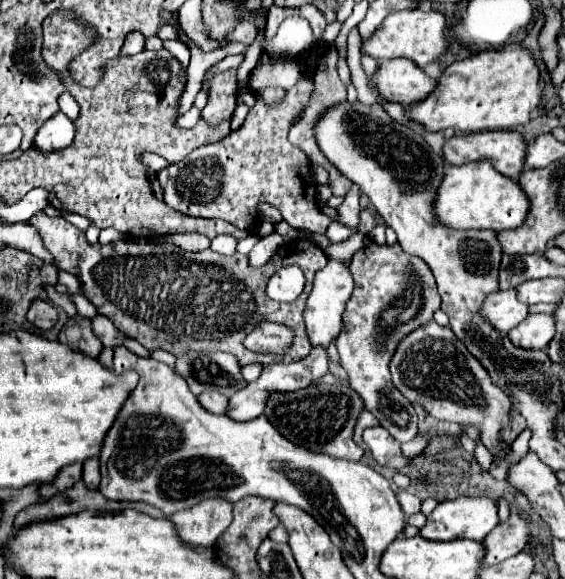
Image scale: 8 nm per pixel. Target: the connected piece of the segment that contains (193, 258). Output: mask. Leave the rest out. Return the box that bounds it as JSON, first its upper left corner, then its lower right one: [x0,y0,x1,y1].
[29,211,327,367]

